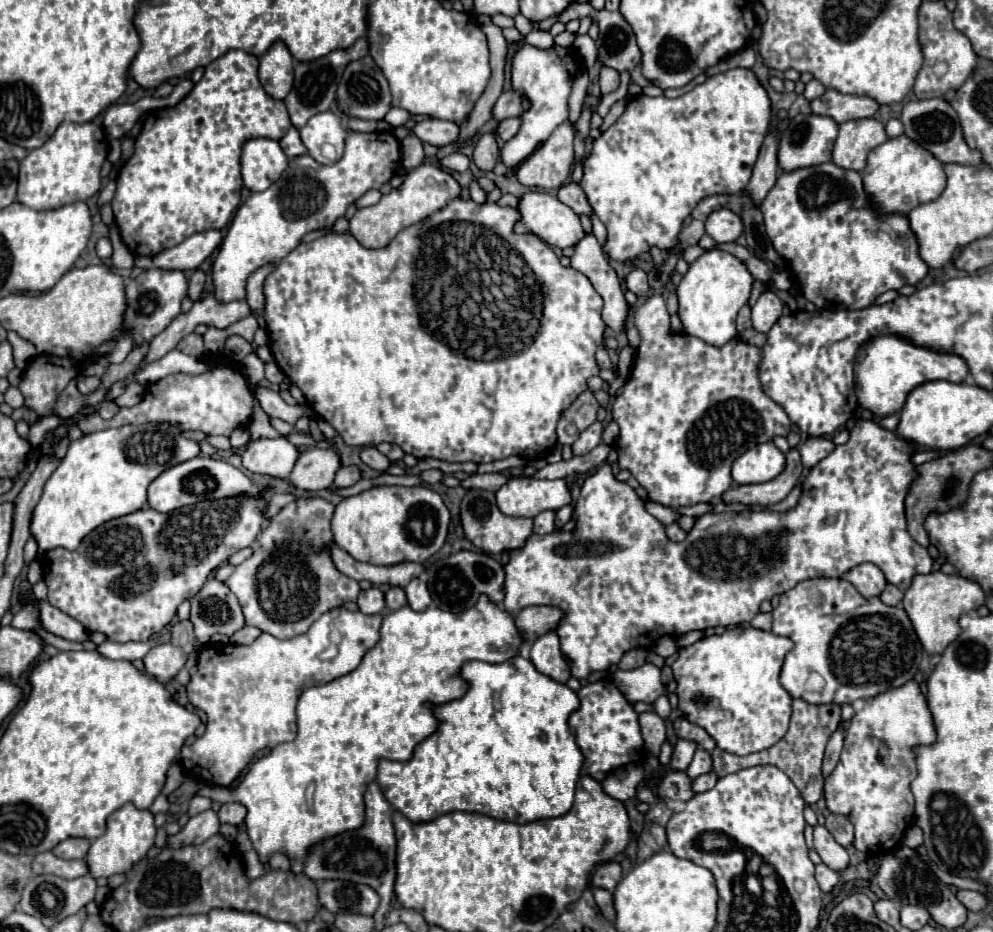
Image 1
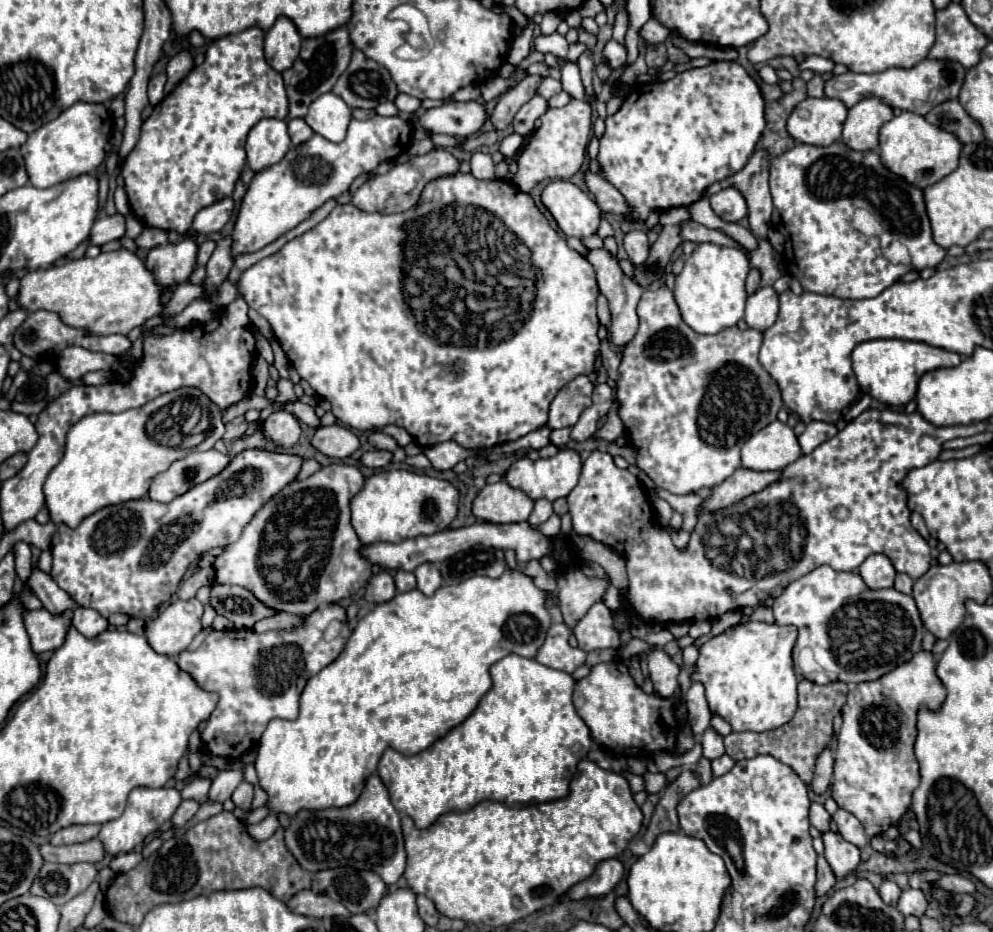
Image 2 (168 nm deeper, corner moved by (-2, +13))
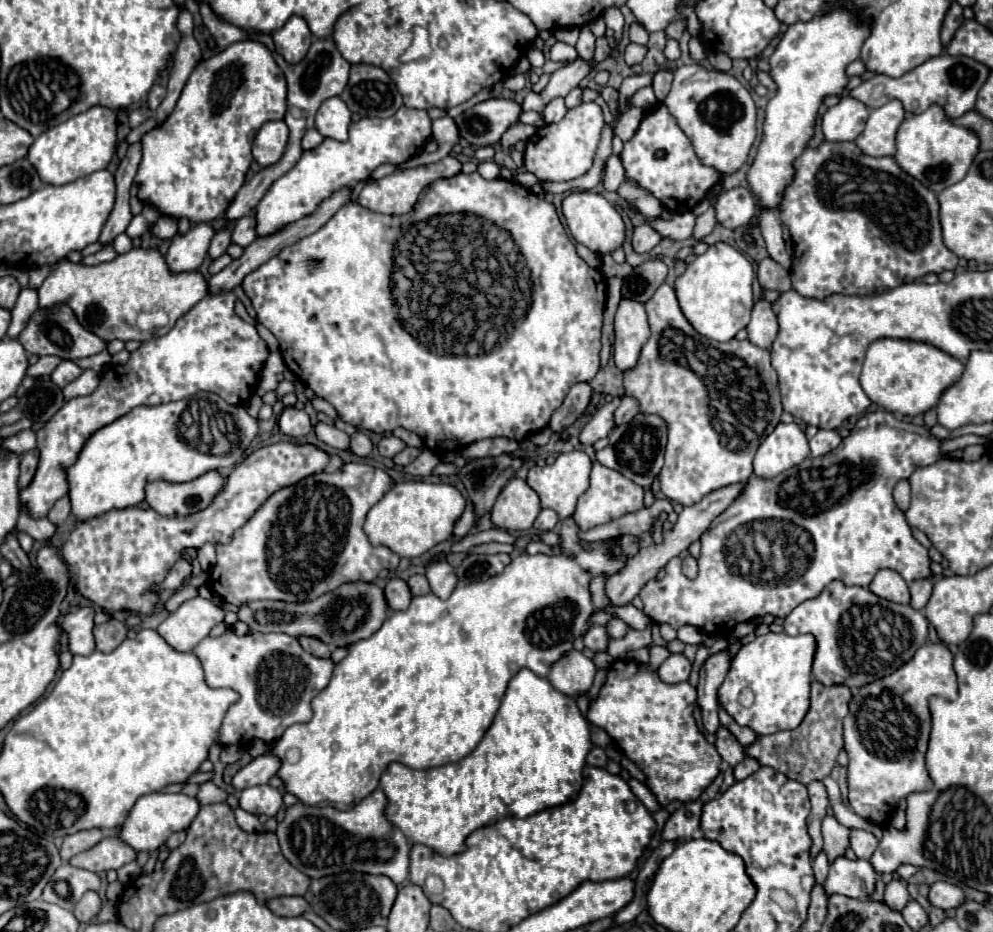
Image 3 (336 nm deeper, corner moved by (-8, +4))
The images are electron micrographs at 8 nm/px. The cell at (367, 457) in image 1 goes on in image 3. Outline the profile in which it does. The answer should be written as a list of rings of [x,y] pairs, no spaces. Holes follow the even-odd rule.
[[[385,435],[385,437],[379,441],[377,449],[379,449],[379,453],[381,453],[383,457],[393,457],[393,455],[397,455],[399,451],[405,449],[405,443],[403,443],[401,439],[397,439],[395,435]]]

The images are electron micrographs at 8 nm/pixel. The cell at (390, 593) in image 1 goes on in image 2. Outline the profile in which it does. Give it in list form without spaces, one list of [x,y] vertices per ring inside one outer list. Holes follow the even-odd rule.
[[[399,570],[399,572],[397,572],[395,584],[397,584],[397,592],[407,592],[407,590],[417,588],[417,582],[415,582],[413,572],[405,572],[405,570]]]

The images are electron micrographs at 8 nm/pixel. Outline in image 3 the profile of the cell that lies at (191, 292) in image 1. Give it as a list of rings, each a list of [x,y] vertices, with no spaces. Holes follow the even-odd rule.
[[[221,229],[215,233],[215,237],[211,239],[211,247],[209,247],[209,257],[211,259],[219,259],[227,247],[231,245],[231,231],[229,229]]]

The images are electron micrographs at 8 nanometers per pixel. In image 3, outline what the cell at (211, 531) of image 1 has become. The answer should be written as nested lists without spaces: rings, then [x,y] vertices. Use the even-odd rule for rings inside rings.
[[[275,443],[253,451],[243,463],[235,465],[225,487],[197,513],[169,519],[153,509],[129,507],[79,523],[61,549],[63,561],[75,579],[73,589],[107,613],[131,611],[151,615],[159,603],[159,593],[151,591],[151,585],[167,577],[171,567],[183,559],[183,551],[199,549],[205,543],[229,543],[233,533],[243,527],[275,491],[295,485],[313,473],[321,473],[327,463],[329,455],[313,445]]]

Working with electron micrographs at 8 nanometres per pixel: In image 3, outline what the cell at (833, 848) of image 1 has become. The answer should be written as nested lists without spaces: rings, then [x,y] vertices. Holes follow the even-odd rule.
[[[837,857],[831,863],[823,885],[829,895],[839,893],[853,899],[867,897],[875,889],[875,869],[865,859],[851,861],[847,857]]]

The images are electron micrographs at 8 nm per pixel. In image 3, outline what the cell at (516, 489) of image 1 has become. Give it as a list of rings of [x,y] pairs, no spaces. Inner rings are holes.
[[[571,451],[571,453],[561,453],[553,465],[545,467],[531,467],[527,475],[527,485],[539,495],[541,507],[549,507],[557,511],[561,519],[573,515],[575,503],[581,493],[589,487],[589,471],[591,471],[591,459],[583,451]]]

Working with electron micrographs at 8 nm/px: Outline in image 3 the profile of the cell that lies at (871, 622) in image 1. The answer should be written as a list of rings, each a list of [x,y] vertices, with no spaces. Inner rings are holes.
[[[831,581],[817,597],[807,599],[799,603],[783,621],[783,629],[787,635],[799,635],[799,633],[811,633],[817,641],[815,659],[813,659],[813,671],[831,671],[835,675],[843,675],[843,685],[851,689],[859,689],[863,685],[869,685],[877,679],[883,679],[891,675],[901,663],[913,659],[915,651],[927,643],[927,629],[929,623],[925,615],[911,605],[899,605],[891,601],[883,601],[873,595],[865,587],[849,587],[841,581]]]

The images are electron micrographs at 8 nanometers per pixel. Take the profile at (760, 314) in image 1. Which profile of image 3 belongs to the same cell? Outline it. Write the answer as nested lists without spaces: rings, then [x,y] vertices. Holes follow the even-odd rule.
[[[759,299],[751,311],[751,321],[747,325],[749,341],[757,347],[771,349],[775,337],[777,337],[777,315],[773,311],[773,305],[765,299]]]

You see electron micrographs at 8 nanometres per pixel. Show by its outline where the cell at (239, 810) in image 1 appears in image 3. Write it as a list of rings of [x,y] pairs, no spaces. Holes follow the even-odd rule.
[[[255,785],[241,791],[239,807],[253,815],[275,817],[281,809],[281,793],[269,785]]]

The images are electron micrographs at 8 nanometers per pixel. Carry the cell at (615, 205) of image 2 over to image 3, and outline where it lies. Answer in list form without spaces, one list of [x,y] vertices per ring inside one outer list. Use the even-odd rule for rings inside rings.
[[[691,211],[687,213],[677,213],[673,219],[645,219],[659,235],[661,239],[673,239],[673,241],[685,241],[693,235],[693,227],[695,227],[695,215]]]

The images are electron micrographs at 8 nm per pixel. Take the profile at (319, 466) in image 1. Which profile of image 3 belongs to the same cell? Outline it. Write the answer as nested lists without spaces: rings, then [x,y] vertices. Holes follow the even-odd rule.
[[[357,431],[357,433],[353,433],[353,435],[351,435],[349,451],[351,451],[353,455],[357,455],[357,457],[367,457],[367,455],[371,453],[371,449],[373,449],[371,439],[369,439],[365,433]]]

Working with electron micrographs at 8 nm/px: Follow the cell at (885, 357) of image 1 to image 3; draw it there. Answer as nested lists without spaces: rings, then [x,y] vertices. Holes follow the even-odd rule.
[[[879,339],[867,349],[861,373],[861,387],[873,403],[885,407],[887,411],[901,415],[919,415],[933,409],[939,401],[939,395],[949,385],[953,385],[961,377],[961,373],[961,361],[953,359],[951,355],[939,351],[929,343]]]

